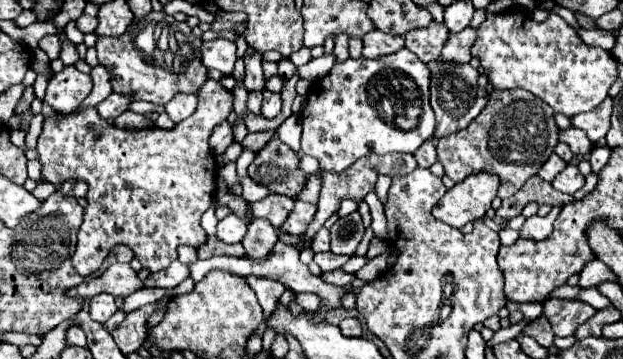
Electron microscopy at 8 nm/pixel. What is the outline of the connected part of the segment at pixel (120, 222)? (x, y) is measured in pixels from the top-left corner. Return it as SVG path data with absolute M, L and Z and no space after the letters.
M207 79L201 89L197 91L197 99L199 99L199 105L195 109L195 113L191 117L187 117L185 121L177 123L173 129L159 129L159 127L151 127L151 129L119 129L115 125L111 125L109 121L101 119L97 115L97 111L93 107L89 109L83 109L83 111L77 111L77 113L71 113L71 115L59 115L57 119L45 119L43 123L43 133L39 137L39 143L37 143L37 151L39 151L39 161L43 163L43 179L45 181L51 181L51 183L63 183L65 179L81 179L89 185L89 193L87 193L87 201L89 205L85 207L85 219L79 227L79 241L77 241L77 247L75 247L75 253L73 253L73 267L77 269L79 275L91 275L93 271L97 271L103 263L103 259L107 257L107 253L111 251L113 245L121 243L121 245L127 245L133 253L135 253L135 259L141 261L143 269L149 269L149 271L161 271L165 267L169 267L175 259L177 259L177 247L179 245L191 245L191 247L201 247L203 243L207 243L207 233L203 231L201 227L201 215L209 209L211 205L211 199L213 199L213 193L215 193L215 175L217 175L217 163L215 163L215 157L211 153L211 147L209 147L209 137L213 133L213 129L217 127L217 123L225 121L233 109L233 95L229 89L225 89L219 81L215 79Z

